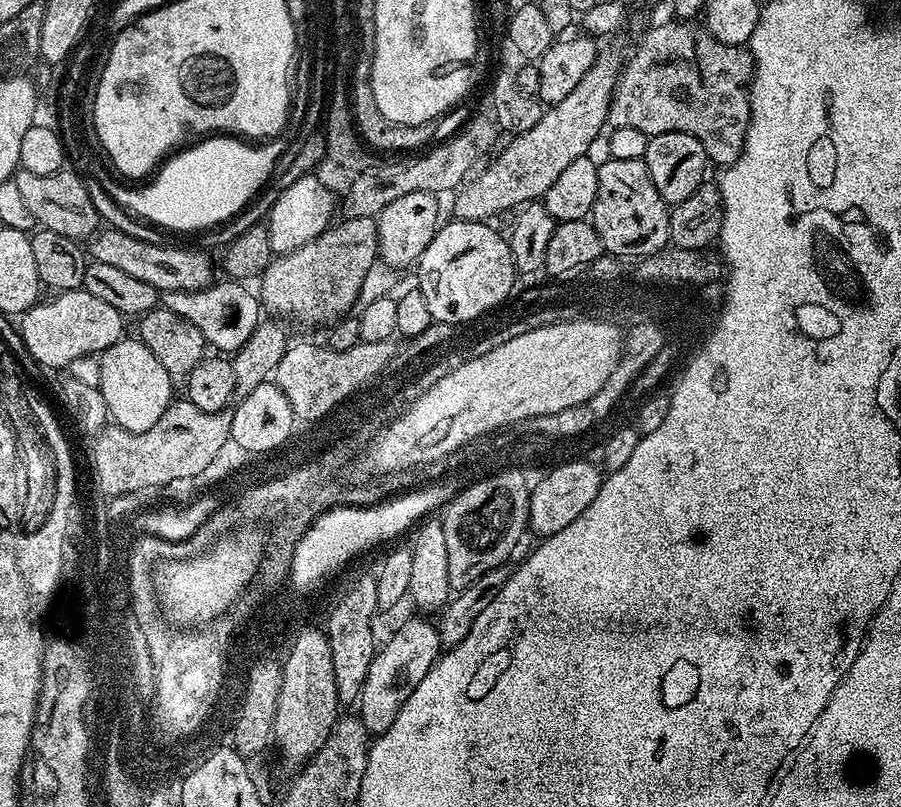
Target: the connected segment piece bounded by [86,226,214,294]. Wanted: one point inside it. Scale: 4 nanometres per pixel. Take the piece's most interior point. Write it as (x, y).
(168, 268)

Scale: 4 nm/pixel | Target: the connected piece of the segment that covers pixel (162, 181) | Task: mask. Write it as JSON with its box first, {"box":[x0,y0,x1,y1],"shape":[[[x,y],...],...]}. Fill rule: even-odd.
{"box":[124,134,285,234],"shape":[[[224,134],[201,139],[165,159],[145,188],[127,187],[124,200],[132,200],[136,204],[135,215],[158,228],[193,234],[214,228],[223,220],[237,216],[268,183],[285,155],[280,142],[272,138],[265,148],[251,148],[248,145],[251,143]]]}

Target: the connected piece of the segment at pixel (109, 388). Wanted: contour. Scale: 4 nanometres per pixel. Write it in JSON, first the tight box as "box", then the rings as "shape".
{"box":[98,338,174,432],"shape":[[[122,338],[114,342],[105,352],[99,353],[100,379],[98,385],[102,397],[106,400],[108,415],[119,427],[131,432],[150,430],[158,418],[167,410],[174,400],[172,384],[174,378],[164,369],[162,362],[150,354],[150,346],[146,346],[138,338]]]}

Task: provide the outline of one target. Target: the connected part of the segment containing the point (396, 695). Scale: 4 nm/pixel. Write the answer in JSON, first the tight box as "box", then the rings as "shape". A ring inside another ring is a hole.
{"box":[358,618,442,737],"shape":[[[428,618],[408,620],[388,641],[381,643],[376,650],[376,657],[370,662],[370,670],[366,674],[366,682],[360,691],[358,701],[358,717],[365,730],[373,737],[378,737],[398,718],[398,710],[414,694],[418,682],[426,678],[433,664],[442,655],[440,635],[433,621]]]}

